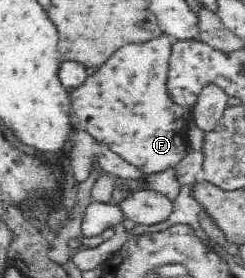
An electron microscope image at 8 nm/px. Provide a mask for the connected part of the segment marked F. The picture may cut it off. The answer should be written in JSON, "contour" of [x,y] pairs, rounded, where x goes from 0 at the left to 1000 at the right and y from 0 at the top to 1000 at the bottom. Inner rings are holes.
{"contour":[[[657,126],[576,158],[518,158],[502,180],[469,187],[437,230],[404,241],[396,259],[363,270],[355,288],[286,338],[290,406],[306,457],[355,471],[408,514],[433,522],[518,583],[567,597],[600,629],[673,612],[718,590],[771,543],[755,489],[759,403],[747,385],[698,371],[673,288],[706,140]]]}

